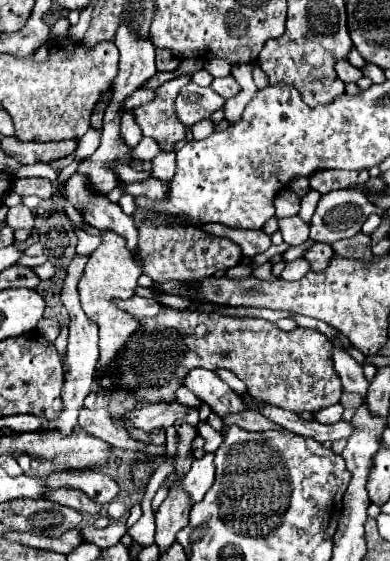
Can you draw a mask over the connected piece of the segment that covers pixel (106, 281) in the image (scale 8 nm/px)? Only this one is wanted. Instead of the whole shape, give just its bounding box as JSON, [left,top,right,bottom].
[79,230,141,372]

